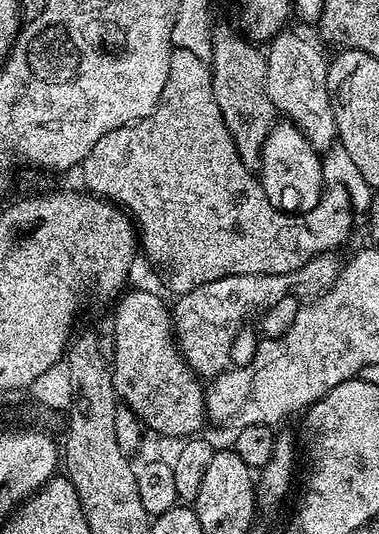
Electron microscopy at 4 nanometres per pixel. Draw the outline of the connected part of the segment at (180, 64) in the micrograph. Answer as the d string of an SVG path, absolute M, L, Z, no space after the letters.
M172 48L169 55L169 79L161 91L159 105L149 116L140 121L134 121L131 125L121 127L117 131L109 131L101 139L97 139L93 151L84 159L81 172L86 192L103 198L104 201L114 201L116 205L127 210L131 214L137 230L137 241L147 252L153 268L159 272L159 277L172 289L175 295L193 291L193 287L201 287L201 283L213 283L213 279L225 279L229 275L253 275L264 273L265 275L281 275L292 273L303 265L309 263L321 253L335 253L351 237L351 215L353 216L353 202L349 191L341 185L328 184L323 190L321 199L313 211L304 213L282 213L269 199L263 190L263 184L252 170L241 163L241 155L237 155L237 147L233 145L233 135L229 135L229 127L225 127L225 119L221 119L221 107L217 107L217 99L213 99L213 83L211 82L211 67L206 60L203 61L191 49Z

